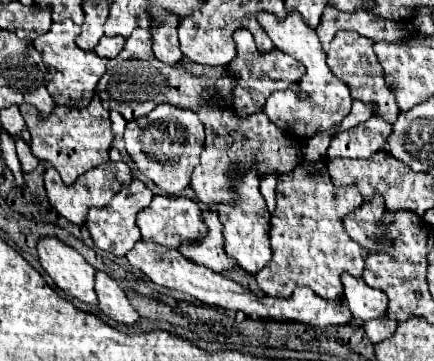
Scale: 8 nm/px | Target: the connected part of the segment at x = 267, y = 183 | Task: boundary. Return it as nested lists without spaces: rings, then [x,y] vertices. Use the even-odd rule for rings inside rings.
[[[269,174],[268,176],[264,176],[260,184],[260,192],[264,197],[270,215],[273,214],[276,207],[276,185],[276,174]]]

